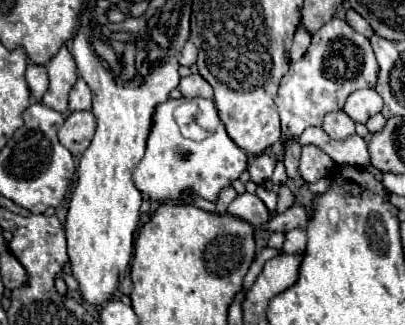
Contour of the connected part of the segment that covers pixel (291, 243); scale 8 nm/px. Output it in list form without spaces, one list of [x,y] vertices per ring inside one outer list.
[[[293,228],[285,232],[285,242],[283,242],[283,252],[285,254],[303,254],[307,246],[307,236],[303,236],[303,228]]]

